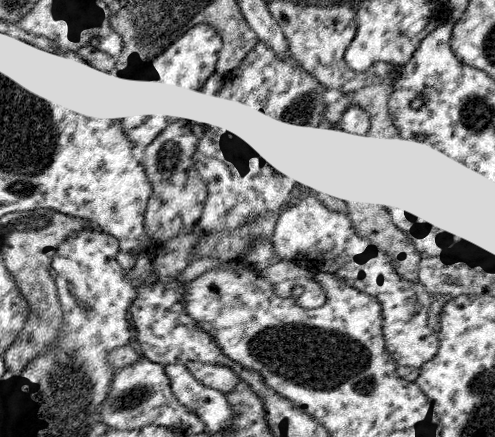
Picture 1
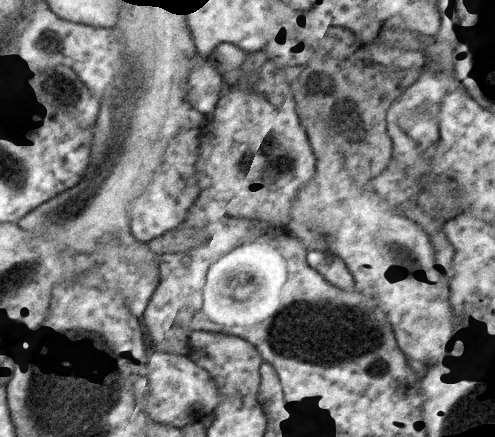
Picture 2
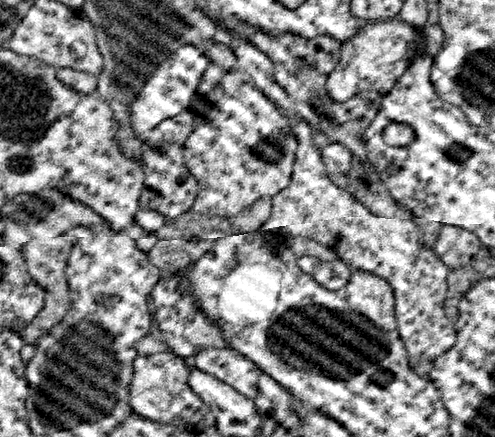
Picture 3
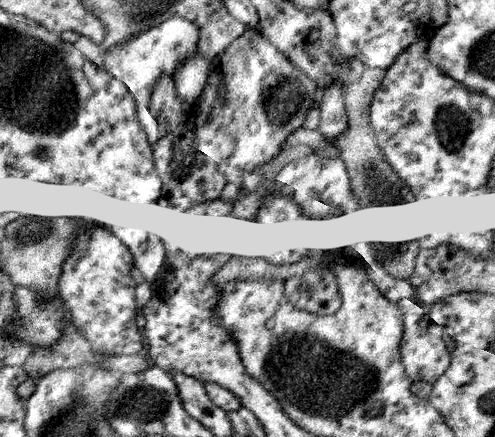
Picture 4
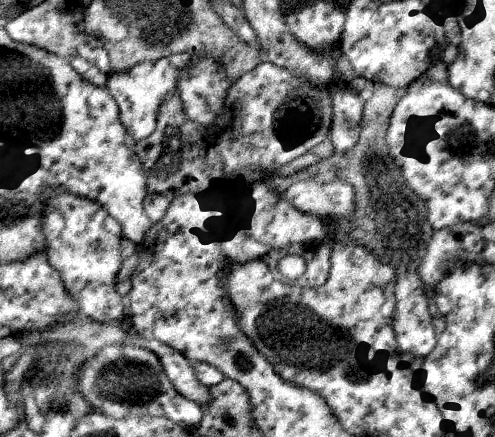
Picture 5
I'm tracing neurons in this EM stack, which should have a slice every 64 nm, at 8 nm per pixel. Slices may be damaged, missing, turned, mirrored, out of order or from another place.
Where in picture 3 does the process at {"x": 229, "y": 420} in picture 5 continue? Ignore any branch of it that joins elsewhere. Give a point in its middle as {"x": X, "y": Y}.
{"x": 280, "y": 426}

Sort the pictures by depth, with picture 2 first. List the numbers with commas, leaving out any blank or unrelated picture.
2, 3, 1, 4, 5

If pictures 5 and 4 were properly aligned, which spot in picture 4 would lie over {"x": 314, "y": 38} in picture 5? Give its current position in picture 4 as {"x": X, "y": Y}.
{"x": 303, "y": 9}

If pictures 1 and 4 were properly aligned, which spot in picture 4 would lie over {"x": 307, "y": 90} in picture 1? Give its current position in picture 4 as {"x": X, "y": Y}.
{"x": 288, "y": 87}

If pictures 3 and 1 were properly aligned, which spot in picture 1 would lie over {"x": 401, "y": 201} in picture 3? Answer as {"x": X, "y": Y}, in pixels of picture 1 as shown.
{"x": 402, "y": 228}

